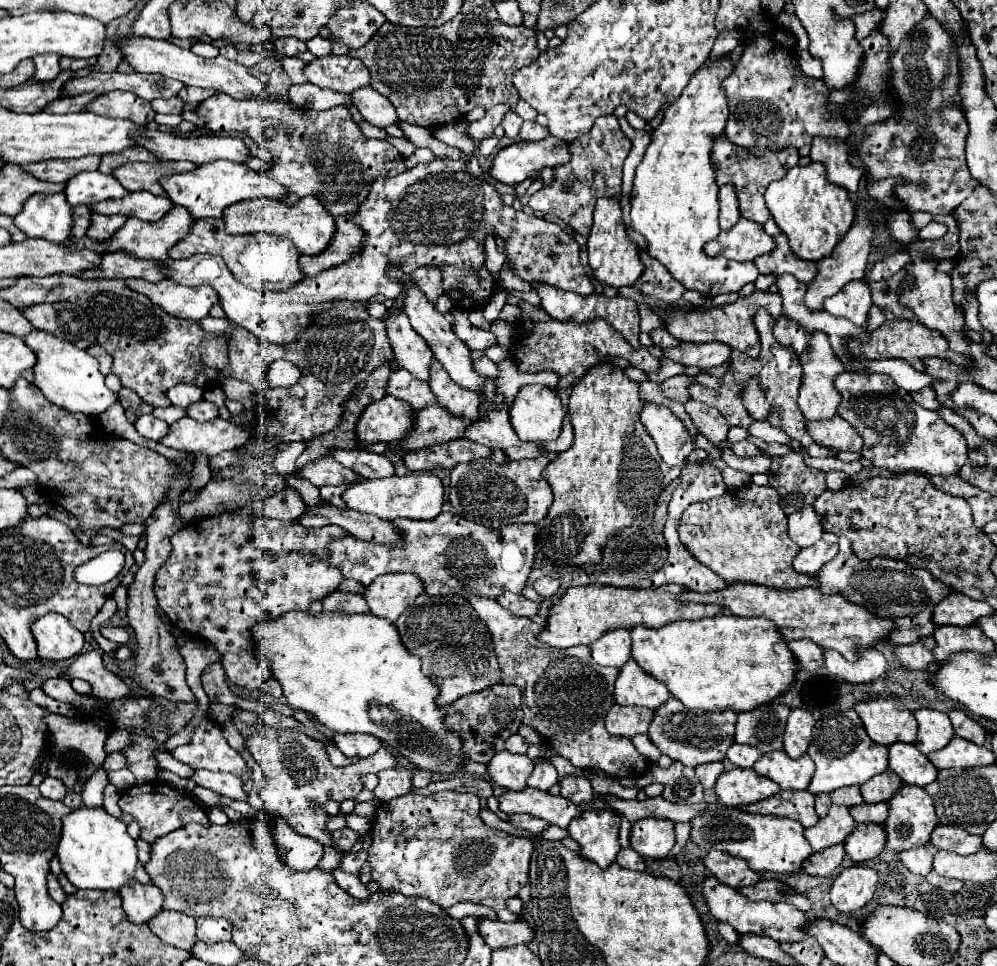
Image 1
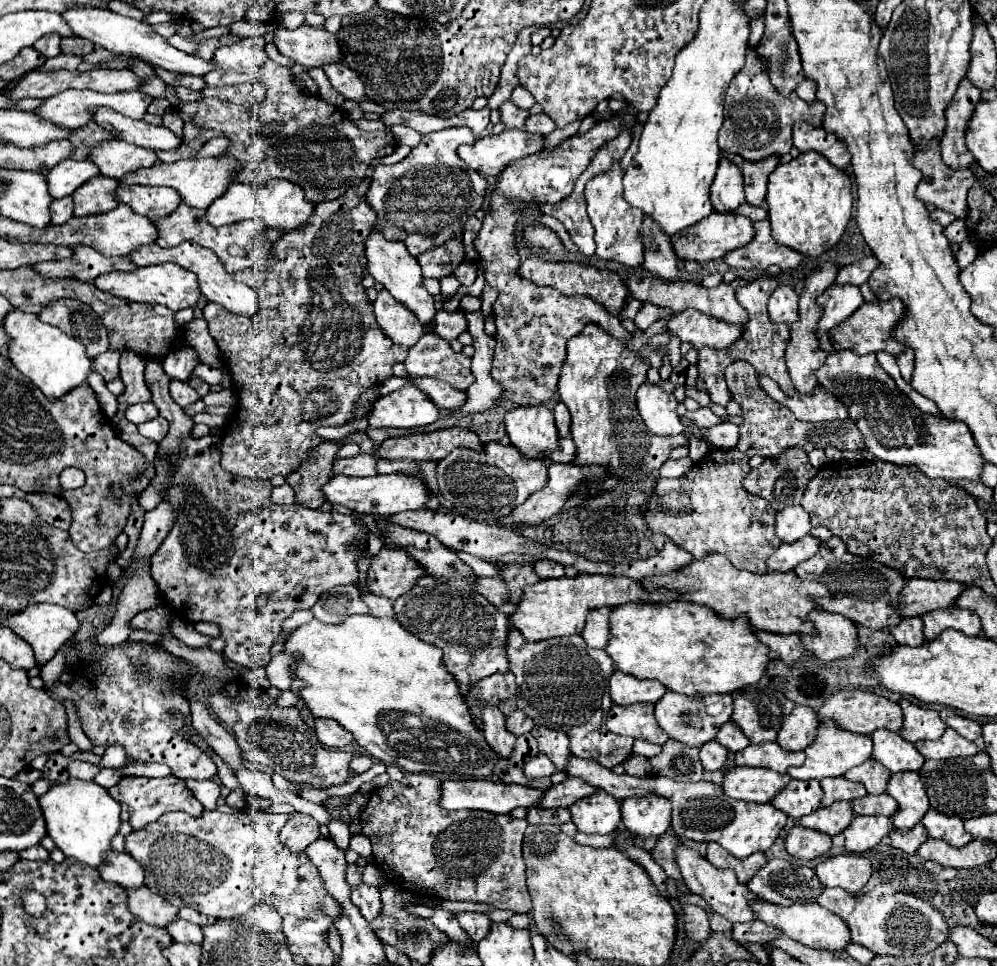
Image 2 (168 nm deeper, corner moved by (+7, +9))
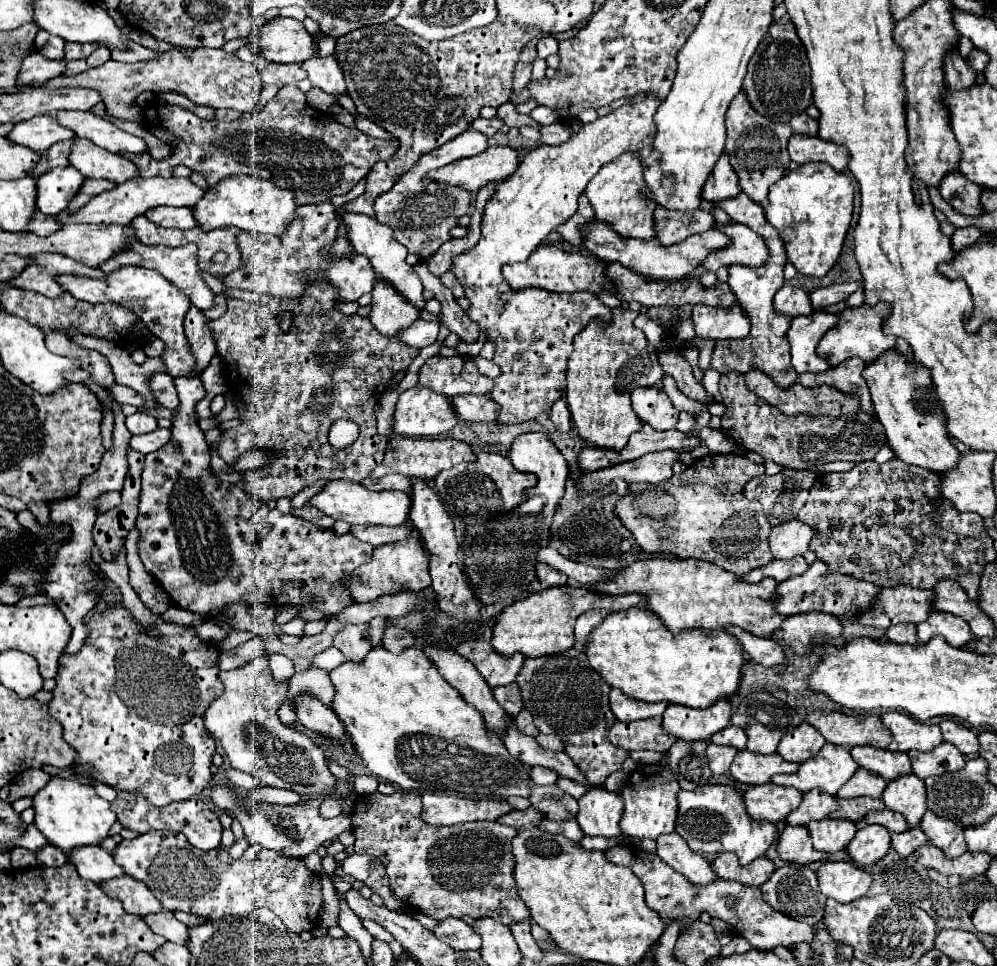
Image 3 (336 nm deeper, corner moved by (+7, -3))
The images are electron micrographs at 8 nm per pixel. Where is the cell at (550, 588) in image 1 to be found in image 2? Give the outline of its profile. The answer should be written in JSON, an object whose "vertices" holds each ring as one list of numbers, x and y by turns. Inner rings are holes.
{"vertices":[[537,560,533,566,539,578,559,578,565,574,565,566,553,560]]}

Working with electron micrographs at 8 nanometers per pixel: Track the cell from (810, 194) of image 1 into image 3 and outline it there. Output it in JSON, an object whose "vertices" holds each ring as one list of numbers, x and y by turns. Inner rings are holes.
{"vertices":[[803,164,769,188,765,216,785,244,789,262,807,276,825,276,837,262,853,214,853,184,829,164]]}

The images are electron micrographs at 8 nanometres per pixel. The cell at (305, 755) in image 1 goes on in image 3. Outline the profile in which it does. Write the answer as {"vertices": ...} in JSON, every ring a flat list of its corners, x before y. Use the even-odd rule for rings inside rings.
{"vertices":[[261,656,261,658,255,658,235,670,219,672,219,680,223,682,223,694,209,704,209,708,205,712,205,726,221,742,231,766,241,772,247,772,251,776,257,776,267,786,295,790,301,796,313,798,319,794,321,796,329,794,333,790,335,778,325,764,325,752,317,750,317,744,307,734,295,730,295,726,285,726,277,716,277,708,279,708,281,700,287,698,287,684,277,684,273,680,273,676,267,668,267,658]]}

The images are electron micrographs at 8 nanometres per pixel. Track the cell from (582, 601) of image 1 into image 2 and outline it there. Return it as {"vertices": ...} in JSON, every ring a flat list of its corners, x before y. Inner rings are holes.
{"vertices":[[577,574,573,578,561,576,561,578,539,580,537,584,525,588,517,604,517,612,509,616,509,622,529,642,539,642,555,636,573,636,581,632,589,610,601,608,601,606,615,608,633,600,639,600,639,588,641,584,637,580,621,578,621,576]]}

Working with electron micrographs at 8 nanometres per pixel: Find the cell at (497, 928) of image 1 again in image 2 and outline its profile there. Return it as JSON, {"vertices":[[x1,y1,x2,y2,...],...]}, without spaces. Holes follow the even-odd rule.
{"vertices":[[457,912,455,918,475,944,487,936,487,930,491,926,491,920,481,912]]}

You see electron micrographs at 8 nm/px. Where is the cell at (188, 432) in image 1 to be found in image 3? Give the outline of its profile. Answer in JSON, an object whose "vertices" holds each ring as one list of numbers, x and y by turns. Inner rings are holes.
{"vertices":[[157,428,155,432,141,434,141,436,131,436,131,448,139,450,141,454,151,454,157,452,163,444,167,444,171,438,171,430]]}

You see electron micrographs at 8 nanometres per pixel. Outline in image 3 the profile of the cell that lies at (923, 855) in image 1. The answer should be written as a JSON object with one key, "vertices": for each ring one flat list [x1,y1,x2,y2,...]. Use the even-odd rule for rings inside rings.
{"vertices":[[919,826,911,828,907,832,901,832,901,834,893,834,893,840,891,840,891,848,903,858,913,854,923,844,927,844,927,836,923,834,923,830]]}

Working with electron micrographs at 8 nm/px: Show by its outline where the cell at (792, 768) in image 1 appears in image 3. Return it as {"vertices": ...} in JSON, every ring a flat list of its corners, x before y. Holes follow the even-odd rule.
{"vertices":[[749,750,737,752,731,764,731,776,743,784,765,784,771,782,775,774,793,774,799,764,785,762,777,752,771,756,759,756]]}

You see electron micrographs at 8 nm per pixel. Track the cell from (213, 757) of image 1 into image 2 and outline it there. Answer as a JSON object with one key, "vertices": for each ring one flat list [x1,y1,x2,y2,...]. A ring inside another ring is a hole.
{"vertices":[[243,768,239,774,237,774,237,780,241,782,241,786,253,794,253,796,261,796,265,800,269,800,271,804,291,804,295,810,297,810,297,804,299,798,295,792,289,792,289,790,277,790,271,782,271,776,267,772,261,772,261,770,255,770,255,768]]}

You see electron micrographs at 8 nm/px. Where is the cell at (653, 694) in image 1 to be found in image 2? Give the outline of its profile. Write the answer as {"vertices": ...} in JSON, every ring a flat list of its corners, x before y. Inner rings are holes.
{"vertices":[[619,670,613,672,609,686,611,686,613,702,621,704,621,706,635,704,635,702,653,702,655,704,667,692,667,688,663,688,663,684,659,684,655,680,637,680]]}

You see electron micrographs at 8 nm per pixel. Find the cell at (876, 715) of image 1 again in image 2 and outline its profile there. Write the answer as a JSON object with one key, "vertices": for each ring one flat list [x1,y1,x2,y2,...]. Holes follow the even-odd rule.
{"vertices":[[839,690,833,696,829,696,825,700,825,704,819,708,819,718,823,720,833,720,835,726,847,730,847,732,855,732,855,734,871,734,879,728,885,730,901,730,903,724,903,714,899,704,887,700,885,696,877,696,873,692,863,692,863,690]]}

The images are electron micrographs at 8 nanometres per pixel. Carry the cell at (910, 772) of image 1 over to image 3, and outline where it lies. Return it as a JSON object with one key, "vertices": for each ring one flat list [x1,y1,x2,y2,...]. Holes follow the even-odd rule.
{"vertices":[[855,746,851,748,851,756,857,764,861,764,873,774,883,776,885,780,895,780,899,776,913,774,911,760,905,752,889,752,873,746]]}

